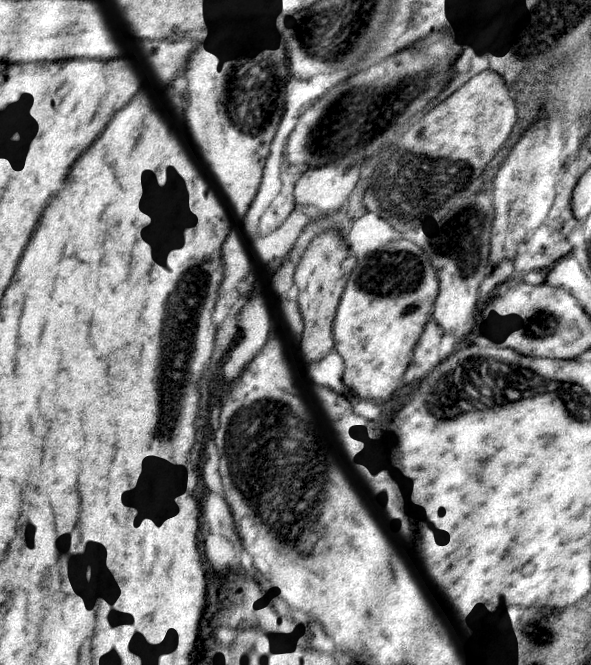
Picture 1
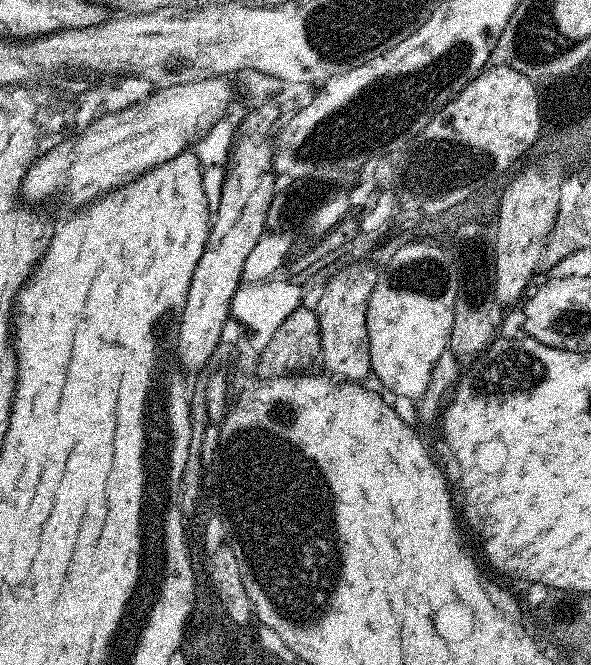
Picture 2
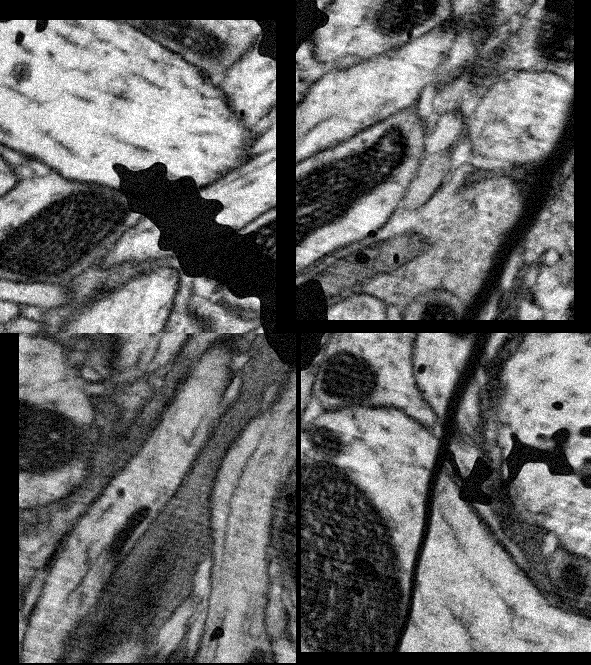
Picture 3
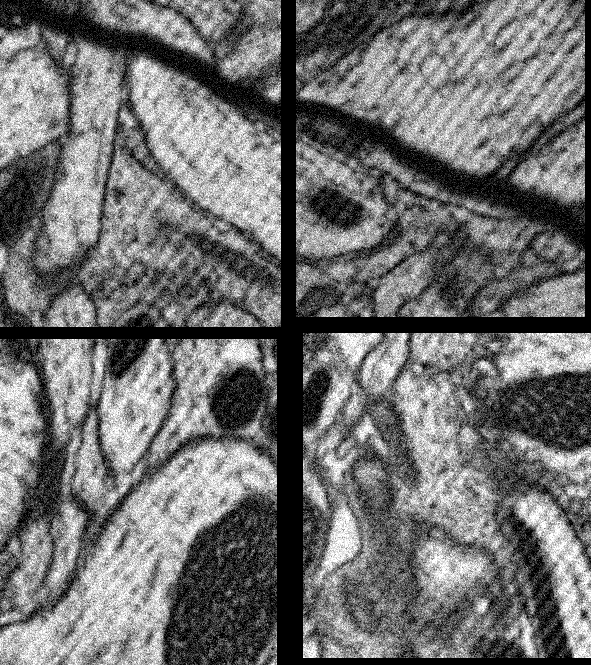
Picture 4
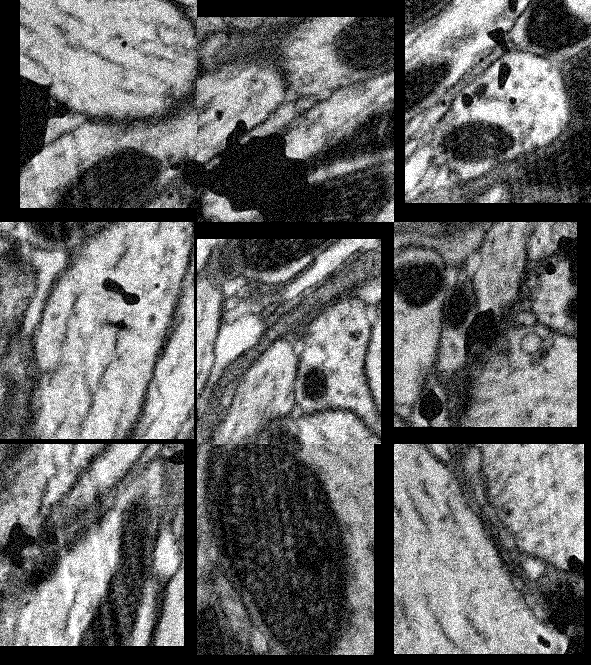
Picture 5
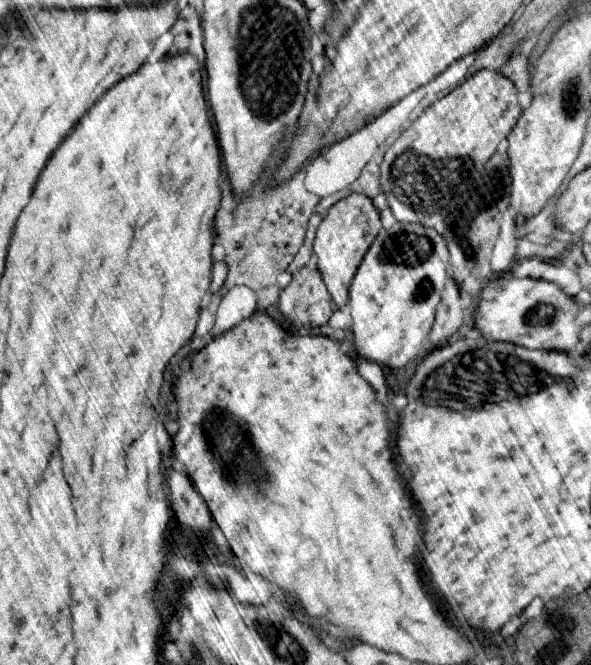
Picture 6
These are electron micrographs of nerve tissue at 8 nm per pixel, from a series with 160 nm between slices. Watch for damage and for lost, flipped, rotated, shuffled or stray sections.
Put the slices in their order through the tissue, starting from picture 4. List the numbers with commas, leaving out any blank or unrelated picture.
4, 3, 5, 2, 1, 6

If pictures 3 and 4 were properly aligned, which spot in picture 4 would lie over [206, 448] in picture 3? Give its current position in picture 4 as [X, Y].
[422, 424]

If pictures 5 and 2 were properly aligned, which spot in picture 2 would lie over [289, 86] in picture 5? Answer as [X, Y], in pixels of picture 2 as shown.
[289, 70]

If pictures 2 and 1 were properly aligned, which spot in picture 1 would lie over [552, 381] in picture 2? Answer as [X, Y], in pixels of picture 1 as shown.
[539, 389]

